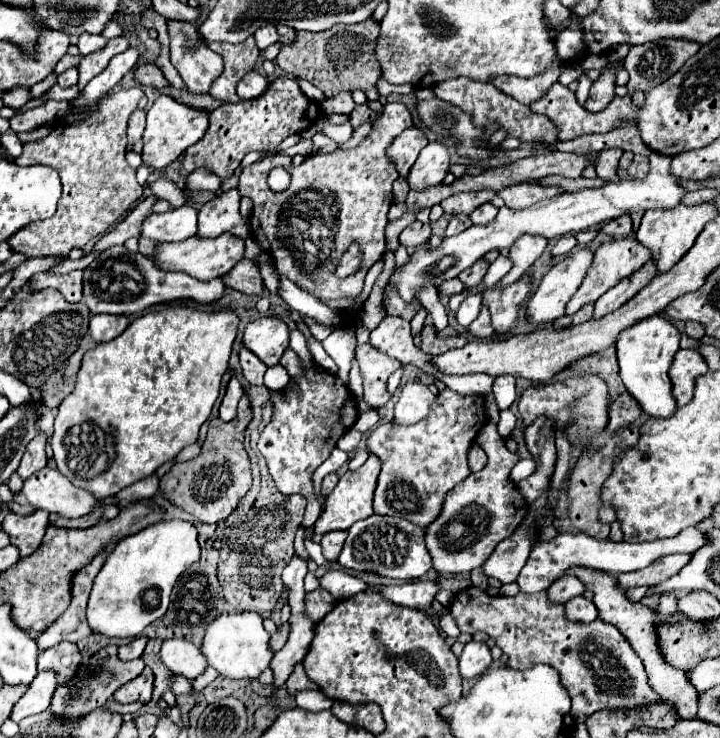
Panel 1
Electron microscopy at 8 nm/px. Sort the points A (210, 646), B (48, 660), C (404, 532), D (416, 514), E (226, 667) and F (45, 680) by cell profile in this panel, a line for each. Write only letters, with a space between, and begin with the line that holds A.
A E
B
C
D
F

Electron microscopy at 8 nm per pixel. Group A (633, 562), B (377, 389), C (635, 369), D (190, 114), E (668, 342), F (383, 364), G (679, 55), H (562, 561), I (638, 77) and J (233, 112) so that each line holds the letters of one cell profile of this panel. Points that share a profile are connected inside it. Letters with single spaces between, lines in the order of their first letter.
A H
B F
C E
D
G I
J

